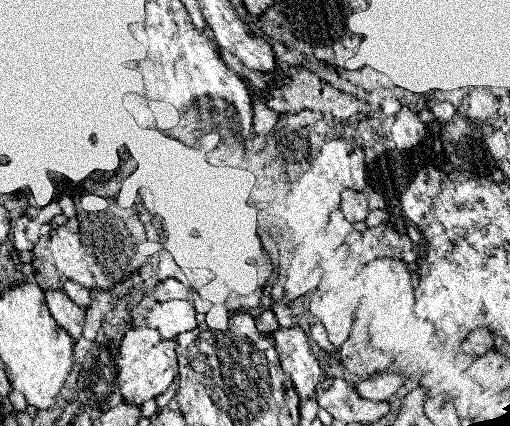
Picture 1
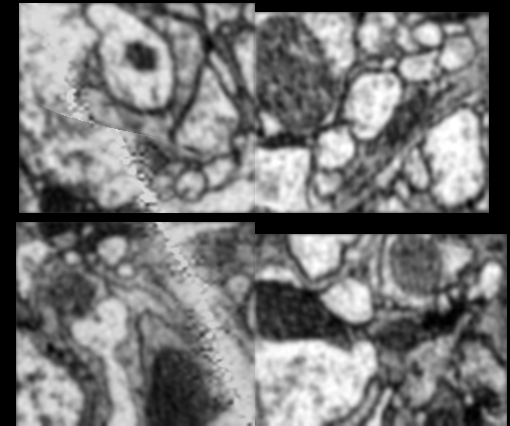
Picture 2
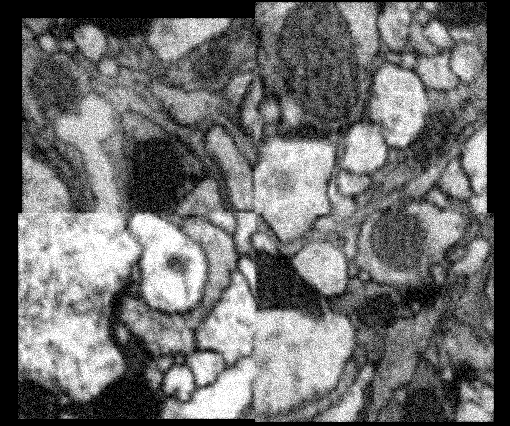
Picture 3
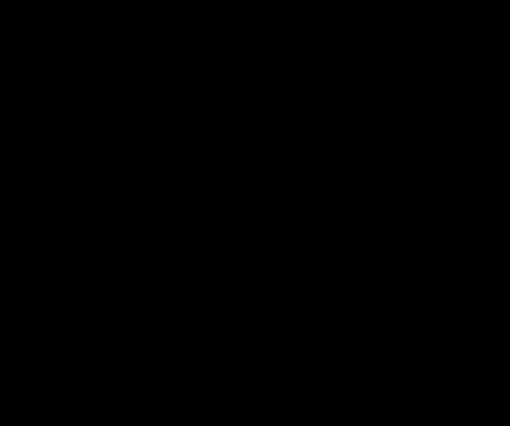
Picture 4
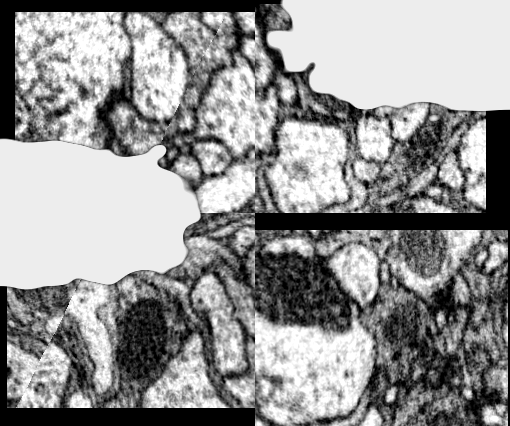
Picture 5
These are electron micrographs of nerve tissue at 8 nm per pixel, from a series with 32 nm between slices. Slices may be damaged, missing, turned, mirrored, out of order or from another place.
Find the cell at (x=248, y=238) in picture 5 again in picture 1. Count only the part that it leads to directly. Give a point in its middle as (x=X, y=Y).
(x=263, y=120)

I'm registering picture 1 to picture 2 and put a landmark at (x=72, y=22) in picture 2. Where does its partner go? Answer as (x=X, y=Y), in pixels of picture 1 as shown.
(x=437, y=313)

